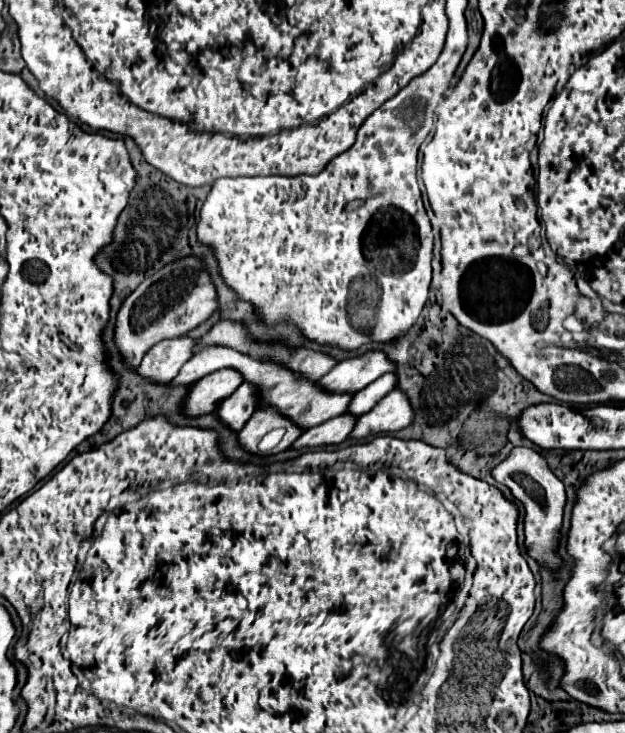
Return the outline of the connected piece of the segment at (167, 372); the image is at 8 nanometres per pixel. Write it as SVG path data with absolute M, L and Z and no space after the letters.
M170 338L150 348L138 368L138 376L154 384L168 384L190 360L194 338Z

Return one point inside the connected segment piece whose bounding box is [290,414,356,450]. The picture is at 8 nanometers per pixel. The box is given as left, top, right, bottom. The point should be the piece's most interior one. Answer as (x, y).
(337, 430)

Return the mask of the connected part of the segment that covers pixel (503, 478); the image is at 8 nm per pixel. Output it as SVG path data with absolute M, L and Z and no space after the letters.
M512 448L510 454L492 470L492 478L510 488L514 500L524 506L524 534L526 534L526 548L528 554L544 564L546 568L558 568L558 540L560 540L560 526L562 526L562 512L564 512L564 484L552 474L546 460L532 448Z

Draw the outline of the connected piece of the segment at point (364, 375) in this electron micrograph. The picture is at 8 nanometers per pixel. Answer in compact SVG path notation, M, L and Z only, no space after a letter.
M368 352L336 364L316 384L332 394L356 394L386 372L394 372L394 364L386 358L386 354Z

